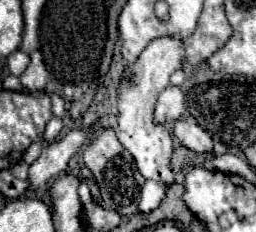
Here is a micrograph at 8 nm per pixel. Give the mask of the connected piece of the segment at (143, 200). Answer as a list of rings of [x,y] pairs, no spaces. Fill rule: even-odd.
[[[147,180],[141,189],[140,201],[138,203],[139,211],[142,213],[154,211],[162,203],[164,195],[166,195],[166,185],[162,185],[158,181]]]

